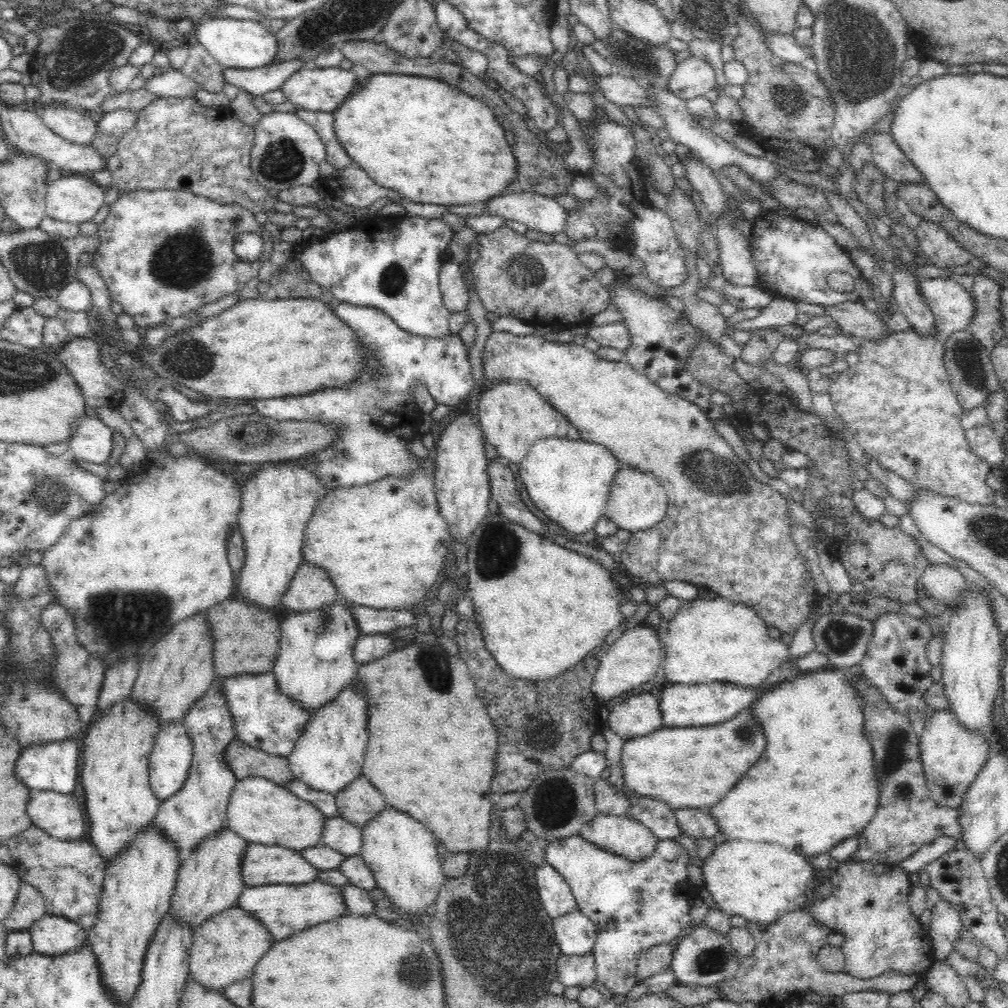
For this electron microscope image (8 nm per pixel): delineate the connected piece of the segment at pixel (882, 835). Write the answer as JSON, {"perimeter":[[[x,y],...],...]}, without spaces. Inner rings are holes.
{"perimeter":[[[829,667],[830,671],[848,679],[862,697],[863,730],[873,752],[873,764],[878,770],[878,806],[872,820],[855,837],[858,849],[849,861],[875,862],[897,866],[914,855],[924,845],[938,837],[961,838],[958,809],[940,806],[929,795],[925,773],[922,772],[919,738],[910,718],[888,705],[880,691],[857,667]]]}

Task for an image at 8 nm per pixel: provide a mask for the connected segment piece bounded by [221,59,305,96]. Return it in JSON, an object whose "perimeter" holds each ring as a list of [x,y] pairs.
{"perimeter":[[[284,61],[281,63],[266,64],[260,68],[230,68],[222,67],[224,84],[232,84],[240,90],[250,94],[262,96],[266,92],[279,90],[284,80],[288,80],[296,70],[305,65],[302,61]]]}

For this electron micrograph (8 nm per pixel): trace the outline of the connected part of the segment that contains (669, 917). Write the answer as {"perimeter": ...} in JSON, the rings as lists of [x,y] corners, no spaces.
{"perimeter":[[[579,835],[570,836],[564,840],[550,841],[544,852],[544,862],[554,867],[554,871],[566,880],[574,895],[576,908],[594,923],[597,938],[592,953],[594,953],[596,980],[613,995],[628,994],[639,981],[637,962],[642,951],[664,942],[670,942],[680,932],[685,933],[692,927],[689,908],[692,898],[699,894],[700,889],[688,883],[686,868],[691,863],[690,852],[673,839],[659,840],[652,856],[642,862],[634,863],[612,852],[595,847]]]}

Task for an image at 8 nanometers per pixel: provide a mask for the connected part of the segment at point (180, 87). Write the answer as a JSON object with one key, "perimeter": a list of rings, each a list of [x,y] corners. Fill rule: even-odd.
{"perimeter":[[[172,68],[154,74],[142,86],[156,97],[192,97],[199,95],[200,85],[186,77],[182,71]]]}

